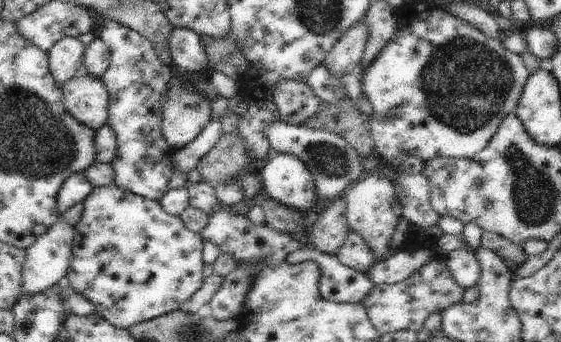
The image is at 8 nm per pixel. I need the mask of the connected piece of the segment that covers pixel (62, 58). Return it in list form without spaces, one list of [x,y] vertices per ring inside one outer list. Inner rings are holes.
[[[71,36],[60,39],[48,51],[48,64],[51,75],[58,84],[67,83],[73,76],[82,72],[82,59],[86,45]]]

